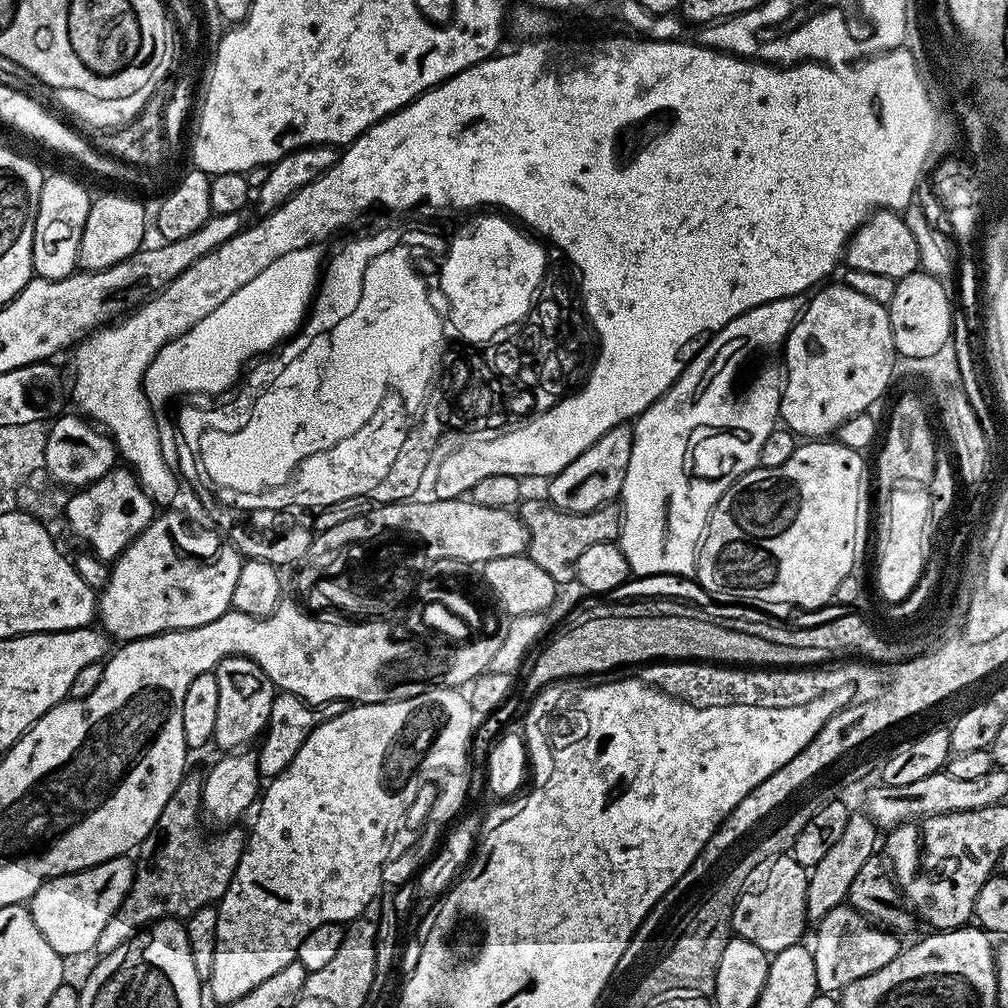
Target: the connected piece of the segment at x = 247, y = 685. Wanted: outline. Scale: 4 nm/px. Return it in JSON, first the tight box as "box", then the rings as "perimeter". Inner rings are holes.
{"box":[212,656,277,750],"perimeter":[[[228,656],[214,669],[218,682],[218,710],[212,723],[212,740],[220,750],[240,750],[268,727],[270,710],[277,694],[272,679],[253,660]]]}

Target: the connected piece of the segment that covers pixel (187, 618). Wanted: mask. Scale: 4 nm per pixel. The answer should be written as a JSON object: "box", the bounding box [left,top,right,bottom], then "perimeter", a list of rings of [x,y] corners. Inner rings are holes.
{"box":[99,510,242,641],"perimeter":[[[174,510],[161,511],[161,516],[159,513],[159,515],[148,523],[146,530],[142,530],[142,534],[138,534],[132,539],[130,546],[126,546],[124,553],[116,557],[114,563],[111,565],[108,574],[108,584],[99,593],[99,623],[109,637],[115,638],[117,636],[117,641],[141,640],[143,636],[156,636],[159,632],[175,632],[177,628],[197,628],[206,622],[214,622],[214,618],[218,618],[223,612],[229,611],[232,608],[232,595],[234,594],[234,586],[238,586],[238,574],[240,573],[240,565],[242,563],[241,549],[236,544],[232,545],[230,541],[223,540],[215,532],[215,530],[217,531],[215,527],[212,527],[213,529],[199,528],[198,525],[191,524],[182,513],[172,511]]]}

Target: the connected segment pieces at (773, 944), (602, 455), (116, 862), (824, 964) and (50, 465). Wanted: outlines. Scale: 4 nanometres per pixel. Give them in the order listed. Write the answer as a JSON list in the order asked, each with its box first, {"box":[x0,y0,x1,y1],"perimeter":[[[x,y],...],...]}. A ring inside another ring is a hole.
[{"box":[733,854,809,954],"perimeter":[[[791,854],[774,856],[771,860],[763,860],[758,866],[754,866],[734,906],[733,933],[769,954],[801,943],[803,936],[800,935],[804,932],[804,924],[809,923],[806,904],[809,875],[809,869],[803,868]]]},{"box":[547,424,632,514],"perimeter":[[[619,424],[606,430],[606,434],[602,434],[602,438],[594,442],[594,446],[582,450],[582,454],[578,454],[578,458],[574,458],[570,466],[566,466],[557,476],[547,481],[547,499],[558,510],[574,514],[593,512],[604,504],[613,503],[624,485],[626,466],[630,466],[631,449],[632,428],[628,424]]]},{"box":[30,855,136,958],"perimeter":[[[127,855],[116,856],[93,868],[83,868],[80,872],[68,872],[65,876],[56,876],[53,880],[46,880],[41,888],[32,895],[30,911],[34,918],[34,926],[42,930],[42,938],[54,946],[59,956],[71,958],[80,956],[83,952],[92,952],[98,942],[98,934],[102,934],[106,922],[110,922],[112,915],[120,909],[126,894],[132,885],[132,879],[136,876],[133,861]]]},{"box":[811,906,902,994],"perimeter":[[[841,906],[830,910],[815,925],[816,944],[811,945],[814,954],[814,974],[816,987],[824,994],[839,994],[850,982],[858,982],[858,978],[866,978],[866,974],[874,974],[874,970],[882,970],[882,966],[894,962],[898,958],[902,941],[887,927],[877,926],[867,916],[863,916],[857,908]]]},{"box":[44,415,118,490],"perimeter":[[[57,415],[55,417],[57,420],[51,421],[46,438],[44,469],[57,484],[63,485],[68,490],[88,487],[98,478],[102,478],[107,472],[112,471],[118,464],[118,460],[116,460],[118,448],[111,435],[105,434],[95,423],[89,422],[83,415],[75,415]]]}]

